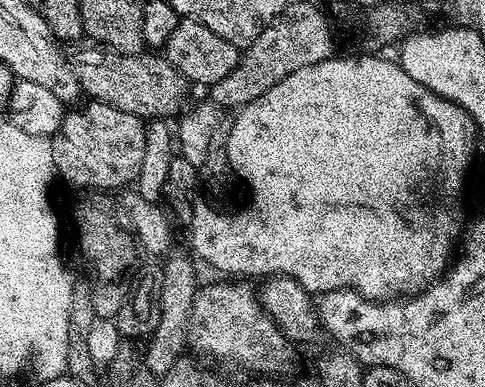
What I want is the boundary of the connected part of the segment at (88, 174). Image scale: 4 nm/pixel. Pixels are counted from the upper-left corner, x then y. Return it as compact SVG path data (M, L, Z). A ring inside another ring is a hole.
M88 102L81 112L65 111L59 130L50 137L59 179L83 190L104 190L107 184L128 186L137 179L146 147L145 121L123 114L124 124L119 124L113 112L110 105L95 102Z

